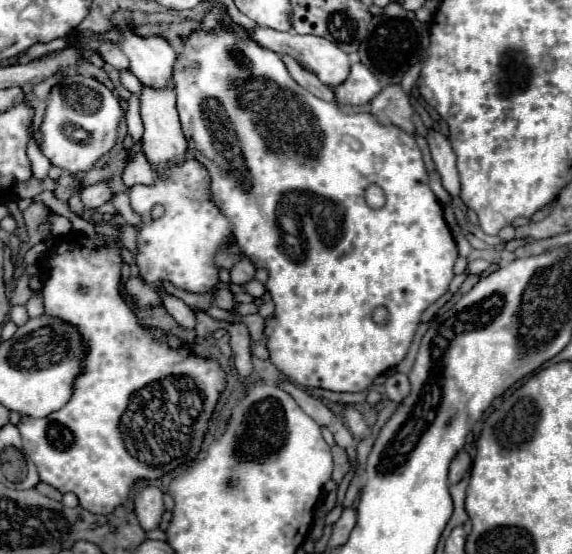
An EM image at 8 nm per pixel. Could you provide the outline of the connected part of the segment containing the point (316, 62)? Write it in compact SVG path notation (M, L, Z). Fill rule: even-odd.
M256 27L256 29L250 29L246 31L248 37L262 45L264 49L270 49L274 53L280 53L280 55L290 55L294 57L304 69L308 71L314 71L314 75L328 87L334 87L334 85L340 85L342 81L346 81L348 73L350 73L350 57L338 49L332 41L324 39L324 37L316 37L316 35L298 35L298 33L282 33L282 31L274 31L274 29L266 29L266 27Z

